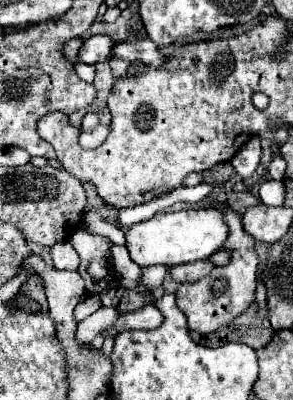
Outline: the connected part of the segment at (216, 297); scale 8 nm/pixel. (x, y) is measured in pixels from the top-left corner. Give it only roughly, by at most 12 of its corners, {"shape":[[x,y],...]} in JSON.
{"shape":[[224,213],[230,265],[180,285],[188,329],[218,331],[254,303],[256,241]]}

